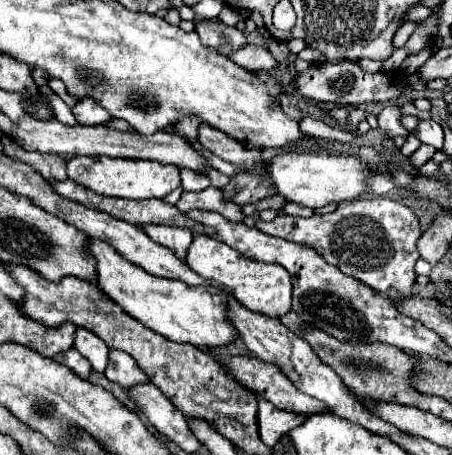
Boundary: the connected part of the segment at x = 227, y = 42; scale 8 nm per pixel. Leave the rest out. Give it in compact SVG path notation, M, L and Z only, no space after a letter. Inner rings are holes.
M217 18L197 22L195 30L197 30L203 46L215 48L223 56L229 56L233 50L239 50L241 46L247 44L247 38L241 30L237 30L235 26L225 26Z

